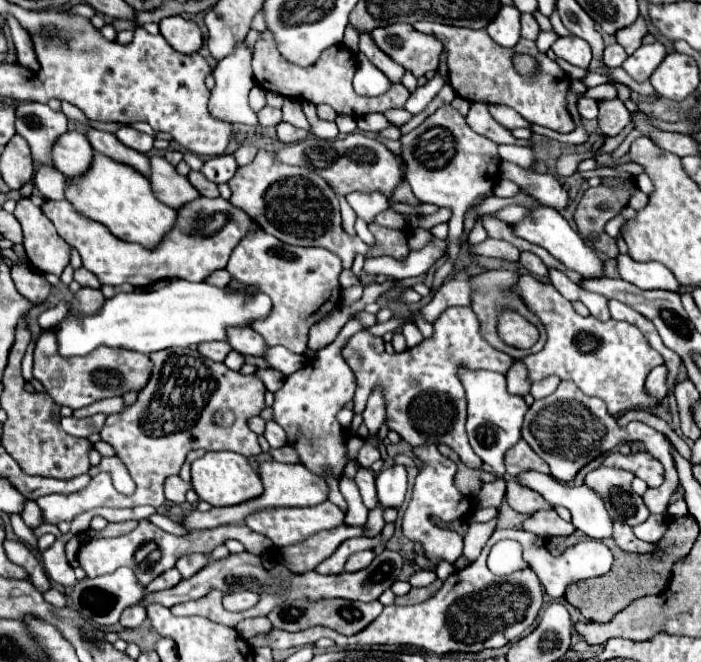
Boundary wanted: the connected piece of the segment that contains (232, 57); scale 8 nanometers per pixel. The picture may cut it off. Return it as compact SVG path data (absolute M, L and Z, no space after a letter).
M242 40L240 44L236 44L234 52L228 54L226 58L222 58L212 76L216 80L216 88L212 90L212 98L210 98L210 112L216 116L216 118L222 118L230 124L250 124L250 126L258 126L258 120L256 120L256 114L250 110L248 106L248 92L256 86L256 80L252 76L252 66L250 66L250 60L252 60L252 50L248 48L246 40Z

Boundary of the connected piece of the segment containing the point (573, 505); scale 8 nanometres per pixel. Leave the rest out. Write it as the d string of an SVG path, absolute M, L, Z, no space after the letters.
M526 470L520 472L516 476L516 480L524 486L530 486L532 490L540 492L552 506L564 506L570 510L572 514L572 524L582 530L586 536L596 538L596 540L604 540L604 538L612 538L612 526L608 526L606 520L606 508L602 508L602 500L598 500L598 496L594 496L594 492L590 492L590 488L586 486L570 486L564 482L558 482L552 474L544 474L538 470Z

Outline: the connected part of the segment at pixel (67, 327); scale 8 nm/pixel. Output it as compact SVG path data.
M172 280L166 288L160 290L144 290L144 292L120 292L104 302L104 306L94 314L74 314L68 310L68 314L54 326L50 332L58 340L58 352L62 356L88 356L100 346L110 348L124 348L124 350L136 350L142 354L152 354L156 350L172 348L172 346L192 346L200 342L212 342L212 340L226 340L226 326L248 326L252 320L262 318L270 312L272 300L266 294L238 294L238 292L226 292L208 284L194 284L186 280Z

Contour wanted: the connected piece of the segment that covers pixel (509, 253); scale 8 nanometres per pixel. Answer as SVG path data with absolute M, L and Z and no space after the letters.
M484 240L482 244L478 246L472 246L472 250L480 256L490 256L490 258L504 258L504 260L510 260L510 262L516 262L518 260L518 254L520 250L514 248L512 244L506 244L502 240Z

